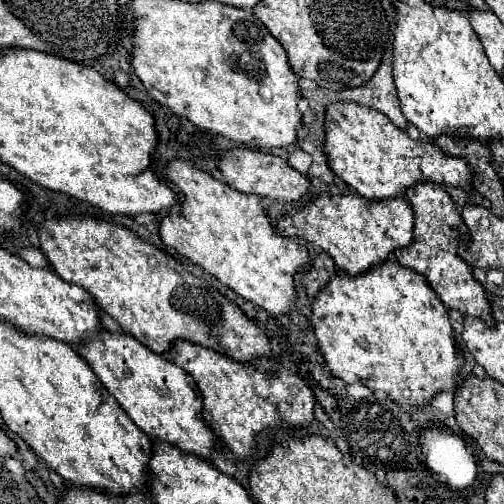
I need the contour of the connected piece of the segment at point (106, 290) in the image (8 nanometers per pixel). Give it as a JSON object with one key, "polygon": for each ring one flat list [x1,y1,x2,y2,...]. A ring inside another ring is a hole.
{"polygon":[[91,216,45,220,39,230,39,240,41,240,43,254,51,262,53,270,65,282,77,284,87,292,91,292,97,304,101,304,101,308,109,316,113,316,125,332,129,332,147,348,157,346,159,354,167,354,177,340,187,340,199,346,213,348,215,352,241,364,249,364,255,358,275,358,275,360,279,358,273,352,265,332,253,320,249,320,235,302,227,300,219,290,209,286,203,278,187,272,173,256,141,240,133,230,121,224,97,220]]}

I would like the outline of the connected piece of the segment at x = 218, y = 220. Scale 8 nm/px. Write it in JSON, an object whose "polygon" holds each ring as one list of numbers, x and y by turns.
{"polygon":[[185,160,169,162,165,172,185,192,185,202,179,214,161,220,161,240,271,316,289,314,297,302,295,274,309,264,309,250,275,234,259,196,237,192]]}

